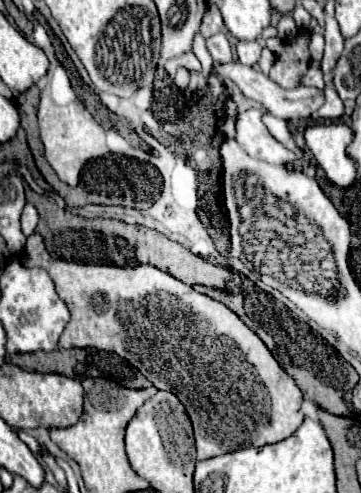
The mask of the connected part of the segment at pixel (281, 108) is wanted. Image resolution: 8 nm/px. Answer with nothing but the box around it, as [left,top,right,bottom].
[213,61,324,120]

